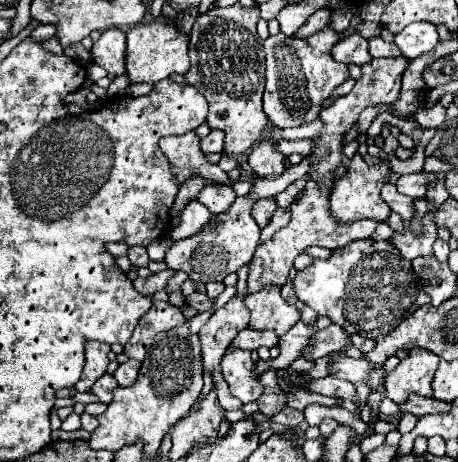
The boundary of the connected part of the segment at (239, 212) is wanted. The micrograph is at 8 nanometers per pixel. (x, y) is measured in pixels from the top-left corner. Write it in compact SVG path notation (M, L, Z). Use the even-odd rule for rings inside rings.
M295 166L287 168L281 176L277 178L257 178L253 184L253 190L243 196L237 198L233 202L233 206L225 212L217 216L217 222L209 222L205 230L197 232L195 236L189 236L185 240L175 242L167 254L165 254L165 264L171 270L181 270L187 272L187 276L195 282L223 282L223 278L231 272L237 272L243 264L247 264L253 258L253 252L259 244L259 226L255 224L255 220L251 218L251 206L255 204L255 200L261 198L269 198L275 196L279 192L283 192L291 182L295 182L299 178L299 172L295 170ZM203 238L211 238L211 244L207 244Z

